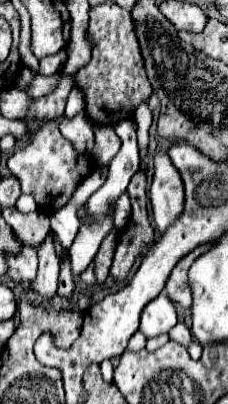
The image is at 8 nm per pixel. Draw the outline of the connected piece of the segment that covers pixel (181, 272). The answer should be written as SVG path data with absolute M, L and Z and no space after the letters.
M209 244L197 246L193 252L189 252L185 258L181 258L179 264L173 268L169 280L167 280L167 286L165 286L167 296L169 296L173 302L181 304L183 308L189 308L189 306L191 306L191 288L189 288L187 270L189 270L189 266L193 264L195 256L201 256L201 252L205 252L205 248L209 248Z

